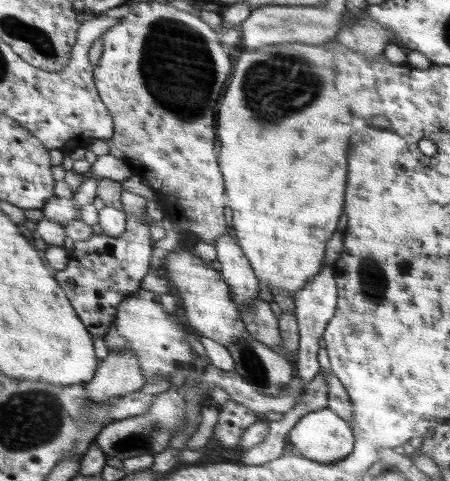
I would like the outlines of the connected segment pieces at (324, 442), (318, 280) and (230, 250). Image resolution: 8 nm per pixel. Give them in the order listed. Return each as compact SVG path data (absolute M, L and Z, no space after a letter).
M326 406L302 416L287 434L286 442L292 444L302 457L327 464L352 454L355 447L354 428Z
M325 264L324 268L316 273L308 284L294 293L294 298L296 304L295 316L299 328L299 348L294 356L293 363L297 370L296 379L302 380L302 384L306 386L321 371L318 360L320 338L322 338L328 322L334 317L337 310L337 286L332 265Z
M223 234L214 242L217 250L217 260L222 268L220 274L224 275L224 282L231 286L236 305L246 308L256 301L258 296L258 282L253 268L244 258L242 248L238 246L233 235Z

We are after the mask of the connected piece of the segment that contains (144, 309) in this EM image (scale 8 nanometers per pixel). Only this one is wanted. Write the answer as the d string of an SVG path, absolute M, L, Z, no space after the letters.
M140 288L127 296L118 306L114 325L103 339L109 352L130 349L138 355L140 368L143 368L147 383L162 379L169 381L172 372L180 364L192 364L196 358L196 353L186 340L182 326L178 316L164 312L158 293Z

